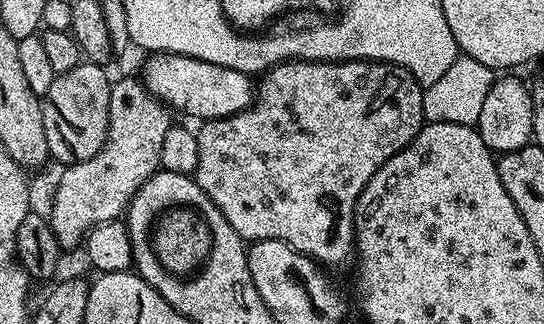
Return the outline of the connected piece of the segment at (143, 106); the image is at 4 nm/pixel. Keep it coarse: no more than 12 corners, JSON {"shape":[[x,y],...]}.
{"shape":[[116,80],[105,143],[58,174],[49,220],[67,251],[124,216],[161,169],[173,113]]}

